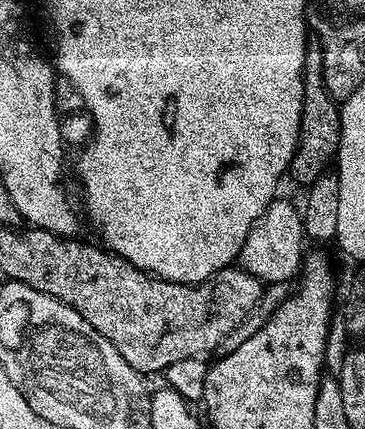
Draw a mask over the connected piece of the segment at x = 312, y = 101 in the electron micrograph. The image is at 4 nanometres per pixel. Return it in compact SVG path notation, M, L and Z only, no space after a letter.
M319 48L309 49L304 61L304 95L302 96L302 120L298 132L298 144L294 148L290 178L301 188L312 186L318 176L329 173L336 150L340 146L340 106L330 96L322 68L322 52Z

